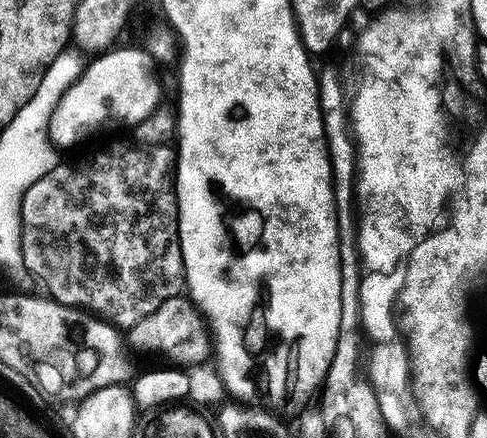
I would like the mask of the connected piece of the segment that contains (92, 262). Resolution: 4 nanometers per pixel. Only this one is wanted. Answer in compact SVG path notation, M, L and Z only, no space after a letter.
M100 156L89 164L64 164L57 163L55 168L50 169L26 194L20 203L20 245L22 246L22 258L24 259L24 271L30 277L41 280L49 297L59 304L78 307L89 311L93 315L106 319L121 330L133 328L138 322L158 310L158 306L169 298L179 295L185 287L184 263L182 262L182 250L180 249L180 231L176 225L176 194L171 179L152 180L148 188L140 180L124 180L124 172L116 165L112 156Z

